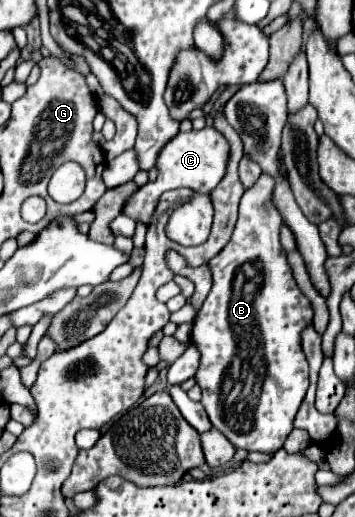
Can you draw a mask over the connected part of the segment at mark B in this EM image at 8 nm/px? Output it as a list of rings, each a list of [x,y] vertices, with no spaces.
[[[260,174],[252,188],[240,200],[240,216],[228,246],[208,262],[212,268],[214,284],[204,306],[194,318],[192,340],[198,346],[202,360],[196,372],[196,382],[202,388],[202,406],[212,422],[236,448],[248,452],[276,452],[282,448],[290,434],[292,420],[308,390],[308,362],[300,346],[304,326],[312,324],[314,310],[310,300],[298,288],[286,252],[280,246],[282,218],[272,206],[272,190],[276,182],[270,174]]]

